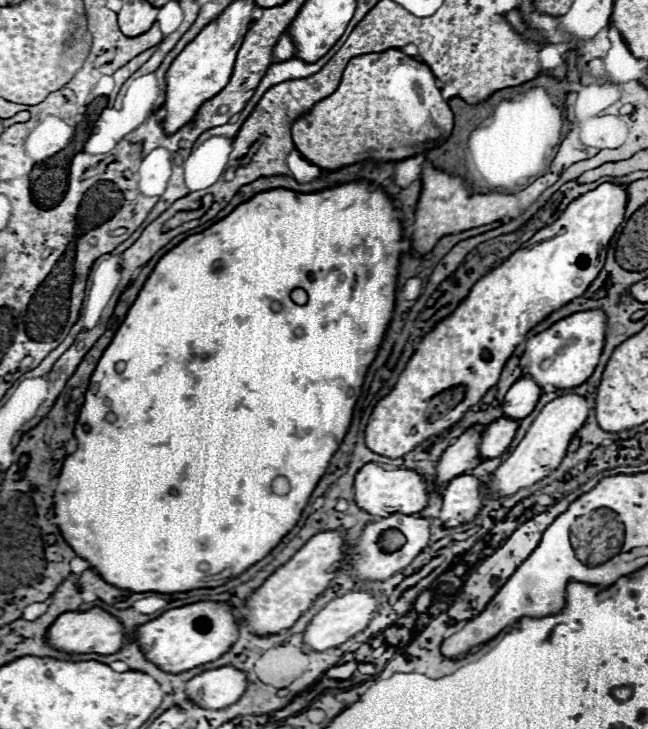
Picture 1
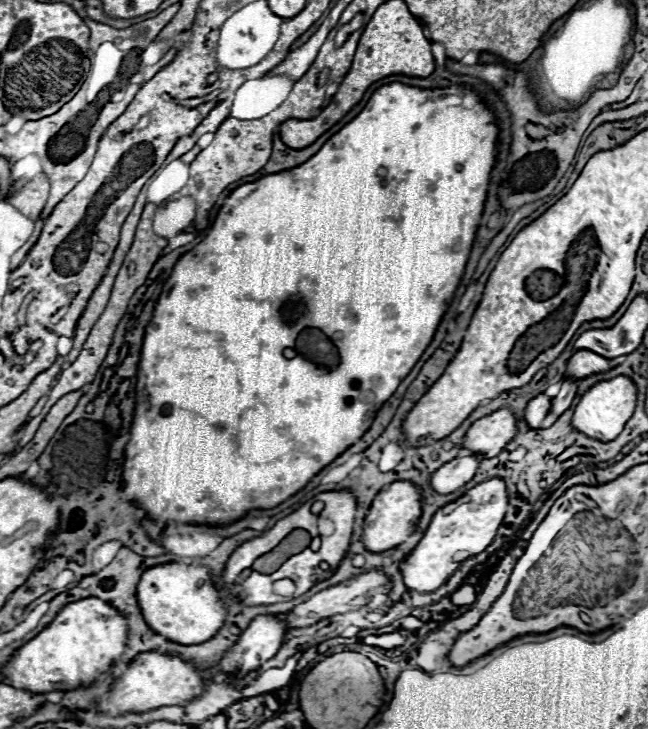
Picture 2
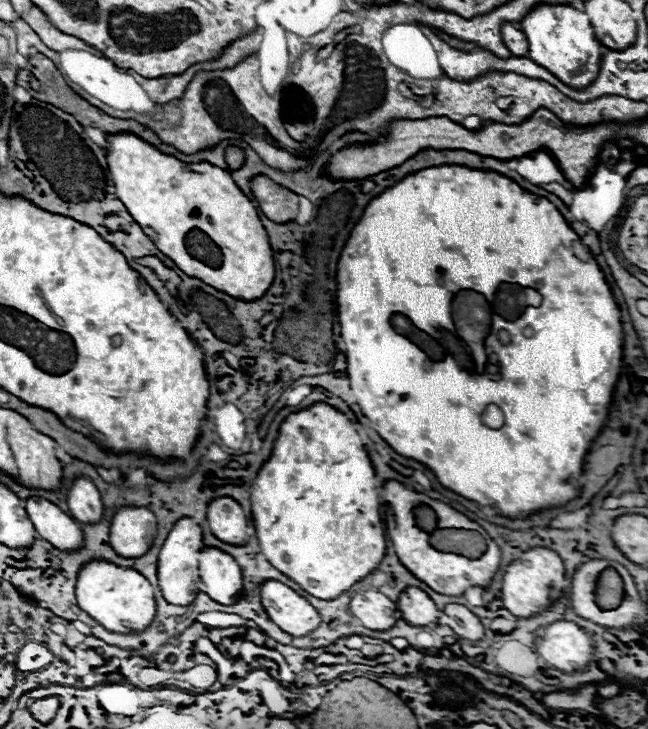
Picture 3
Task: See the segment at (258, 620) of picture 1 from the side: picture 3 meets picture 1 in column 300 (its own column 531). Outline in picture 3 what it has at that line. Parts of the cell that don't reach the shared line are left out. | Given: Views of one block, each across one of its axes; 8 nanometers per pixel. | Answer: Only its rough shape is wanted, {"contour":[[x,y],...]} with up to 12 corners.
{"contour":[[530,548],[502,576],[502,604],[530,618],[560,598],[562,558]]}

